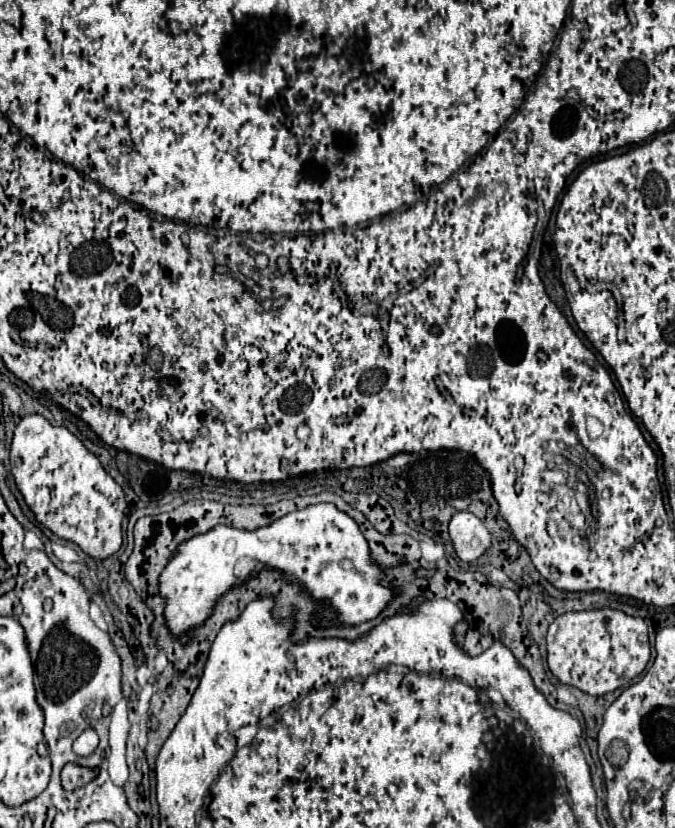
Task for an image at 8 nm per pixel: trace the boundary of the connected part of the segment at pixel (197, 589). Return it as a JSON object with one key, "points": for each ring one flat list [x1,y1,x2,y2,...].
{"points":[[320,503,304,507,300,511,292,511,260,529,248,531,248,529,234,529,230,525,216,525,216,529,210,529,208,533,200,533,196,537,190,537,188,541,182,541,180,549,176,549,176,553,170,557,158,581,160,597,164,597,166,627,174,637,184,637,188,629,196,629,196,625,204,625,204,621,212,617,212,605,216,605,216,601,224,593,228,593,228,589,234,589,238,585,238,581,232,577,232,569,240,557,256,559,266,567,284,573,284,581,296,581,296,585,304,585,304,589,312,593,312,601,320,605,328,603,328,607,334,609,336,613,334,623,346,627,356,627,364,621,376,619,380,611,384,611,388,603,394,599,394,595,400,593,398,587,380,585,384,569,372,557,368,541,360,533,360,525,356,525,356,521,348,517,344,511,336,509,336,505]]}

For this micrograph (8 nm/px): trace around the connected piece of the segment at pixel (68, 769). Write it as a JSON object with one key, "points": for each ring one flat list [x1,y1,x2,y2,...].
{"points":[[68,763,64,769,62,769,62,787,64,789,78,789,82,785,86,785,88,781,92,781,96,775,96,771,92,769,86,769,86,767,80,767,80,765,72,765]]}

